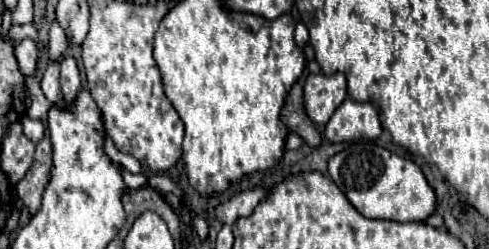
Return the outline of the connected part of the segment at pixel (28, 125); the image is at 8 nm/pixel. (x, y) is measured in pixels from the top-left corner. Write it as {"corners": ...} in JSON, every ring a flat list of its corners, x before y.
{"corners":[[25,118,25,120,21,120,21,122,23,122,23,134,25,134,33,144,37,144,37,142,43,138,45,126,43,126,39,120,31,120,31,118]]}

